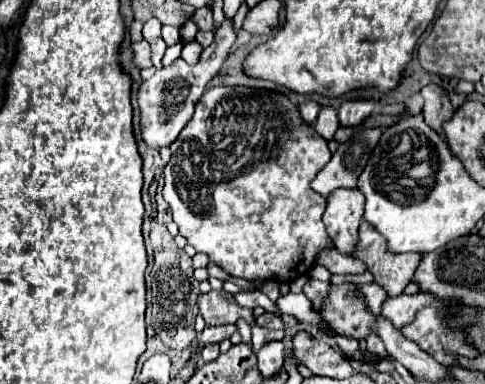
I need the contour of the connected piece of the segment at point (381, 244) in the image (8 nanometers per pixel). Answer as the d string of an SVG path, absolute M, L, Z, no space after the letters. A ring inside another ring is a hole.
M368 222L360 224L358 244L352 252L362 260L368 272L374 276L374 282L380 284L388 296L398 296L414 280L414 272L420 262L420 254L390 254L386 250L386 240L372 230Z

